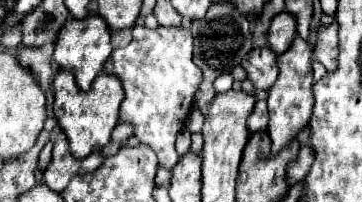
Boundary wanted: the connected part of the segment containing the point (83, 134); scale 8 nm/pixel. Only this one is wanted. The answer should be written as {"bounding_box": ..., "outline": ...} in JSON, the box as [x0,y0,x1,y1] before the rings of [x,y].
{"bounding_box":[54,71,124,159],"outline":[[[58,71],[58,75],[54,77],[54,97],[54,113],[70,141],[70,151],[74,153],[74,157],[84,159],[92,151],[100,151],[110,141],[112,129],[118,123],[120,103],[124,99],[124,89],[116,75],[102,71],[94,79],[92,87],[88,91],[82,91],[70,71]]]}

